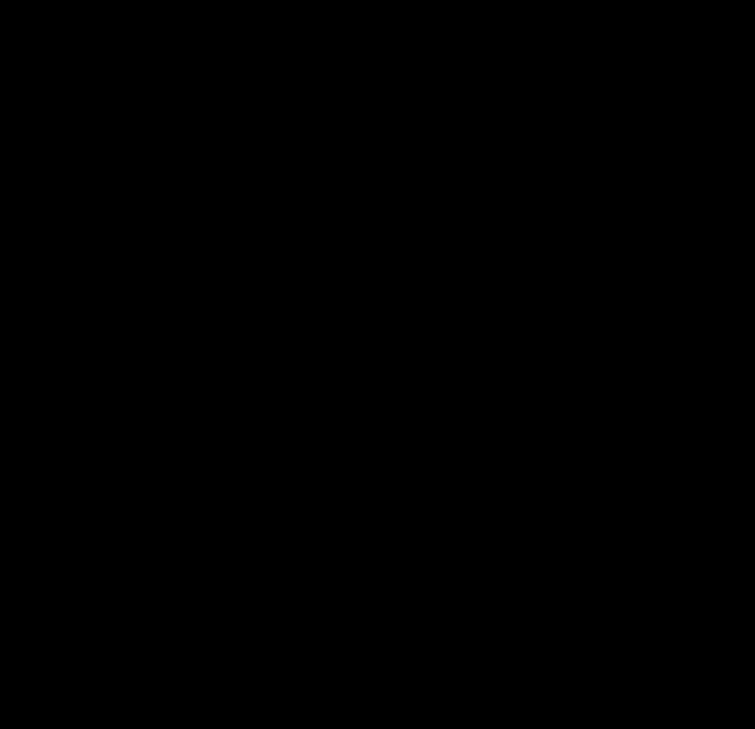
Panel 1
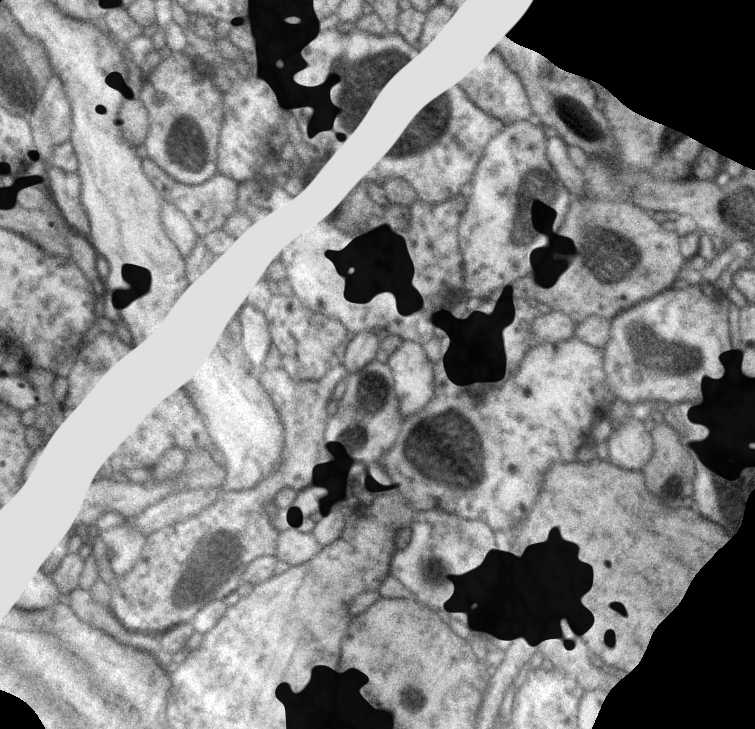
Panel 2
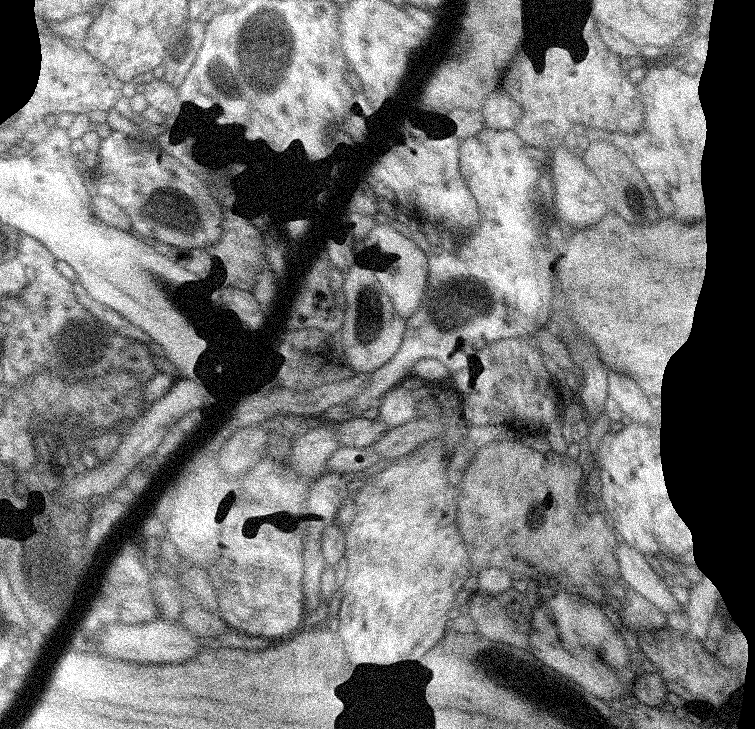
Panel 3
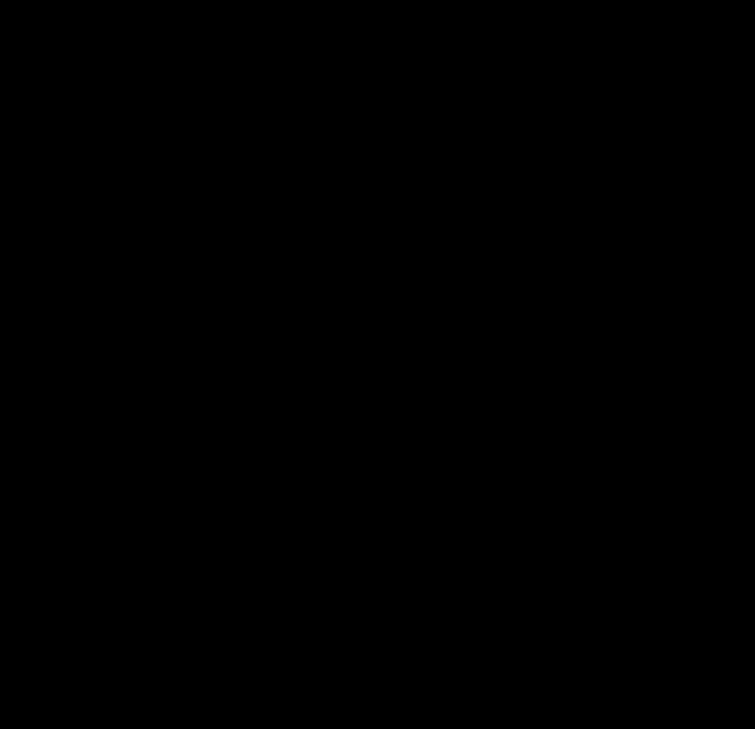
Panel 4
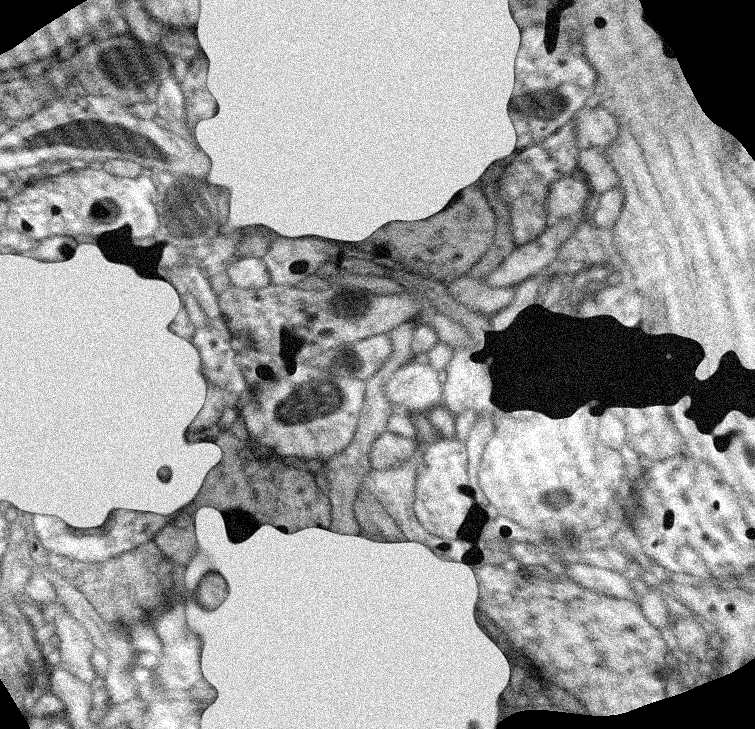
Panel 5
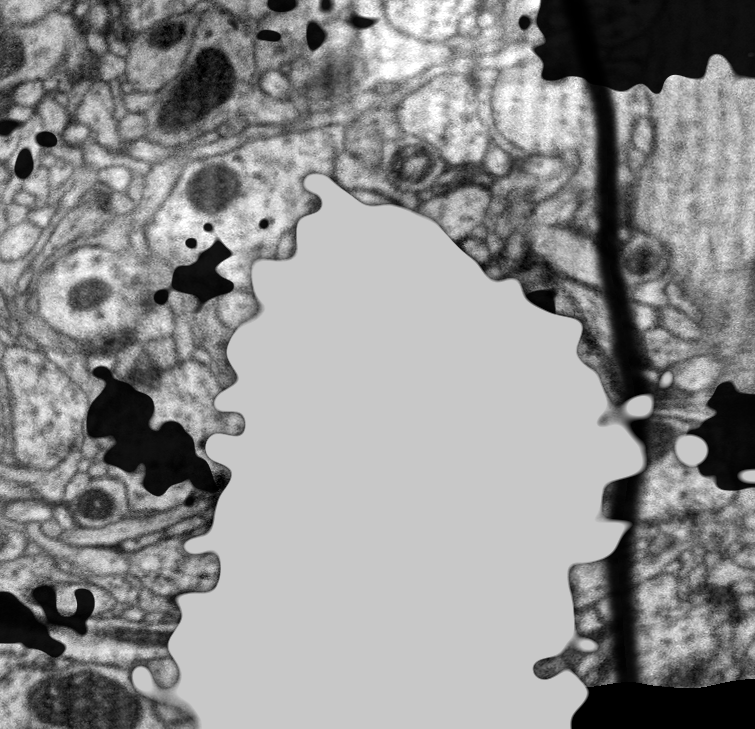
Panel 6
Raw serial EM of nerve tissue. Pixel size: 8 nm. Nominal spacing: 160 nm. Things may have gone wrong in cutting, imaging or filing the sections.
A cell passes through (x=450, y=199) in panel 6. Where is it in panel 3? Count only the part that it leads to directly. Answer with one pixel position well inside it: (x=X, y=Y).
(x=397, y=410)

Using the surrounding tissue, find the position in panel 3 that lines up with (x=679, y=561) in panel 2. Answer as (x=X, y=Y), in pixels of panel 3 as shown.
(x=693, y=278)

